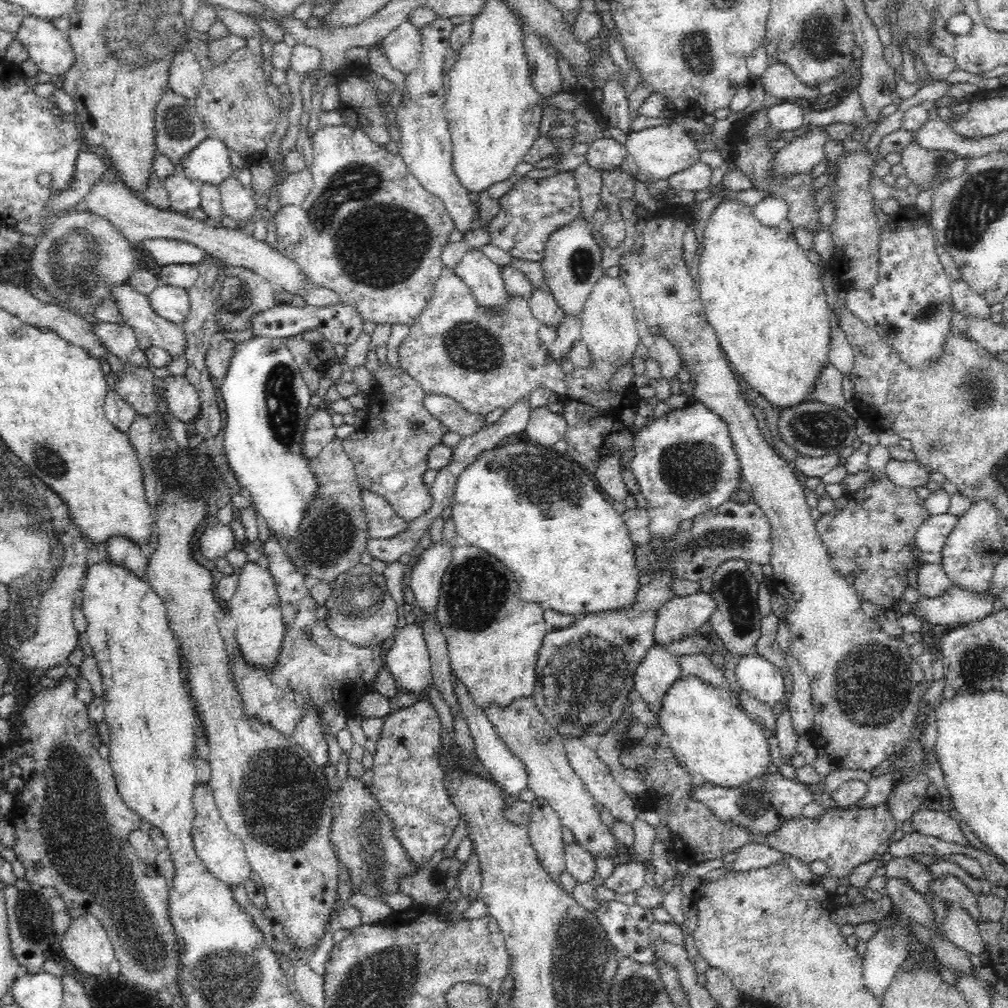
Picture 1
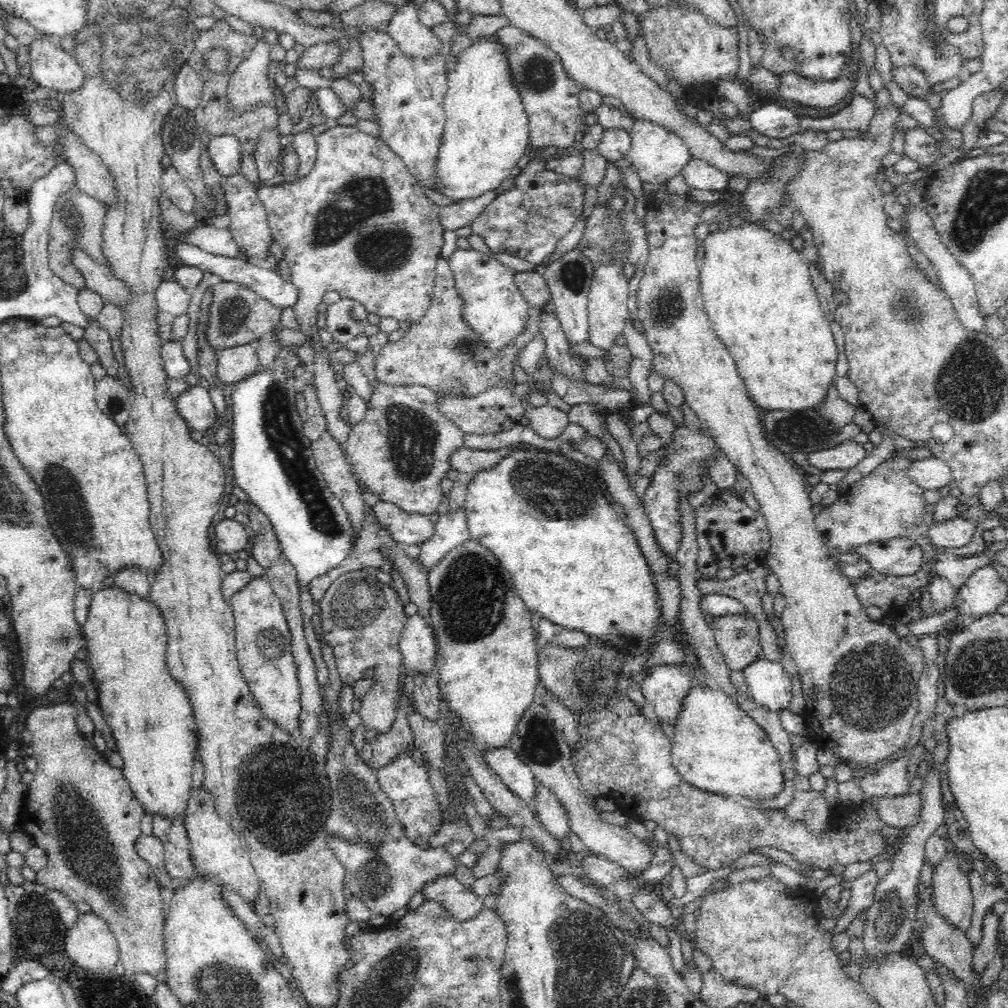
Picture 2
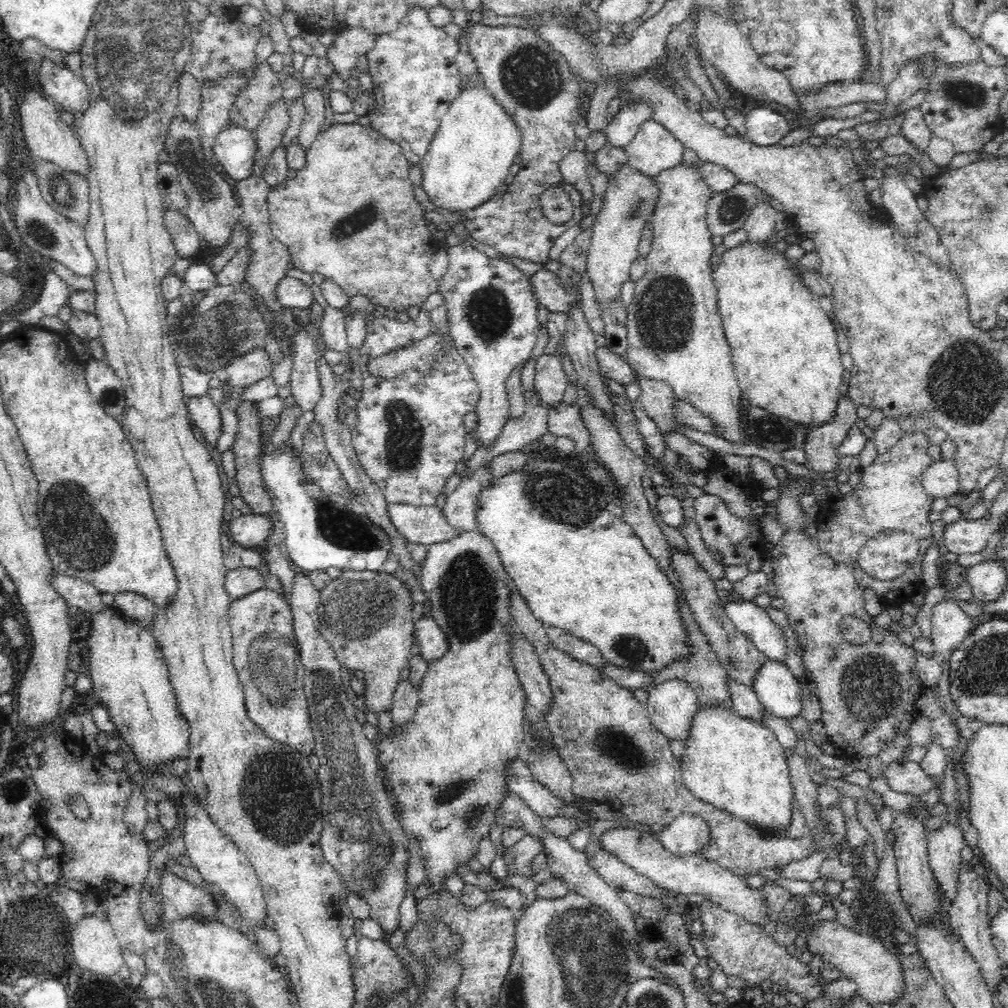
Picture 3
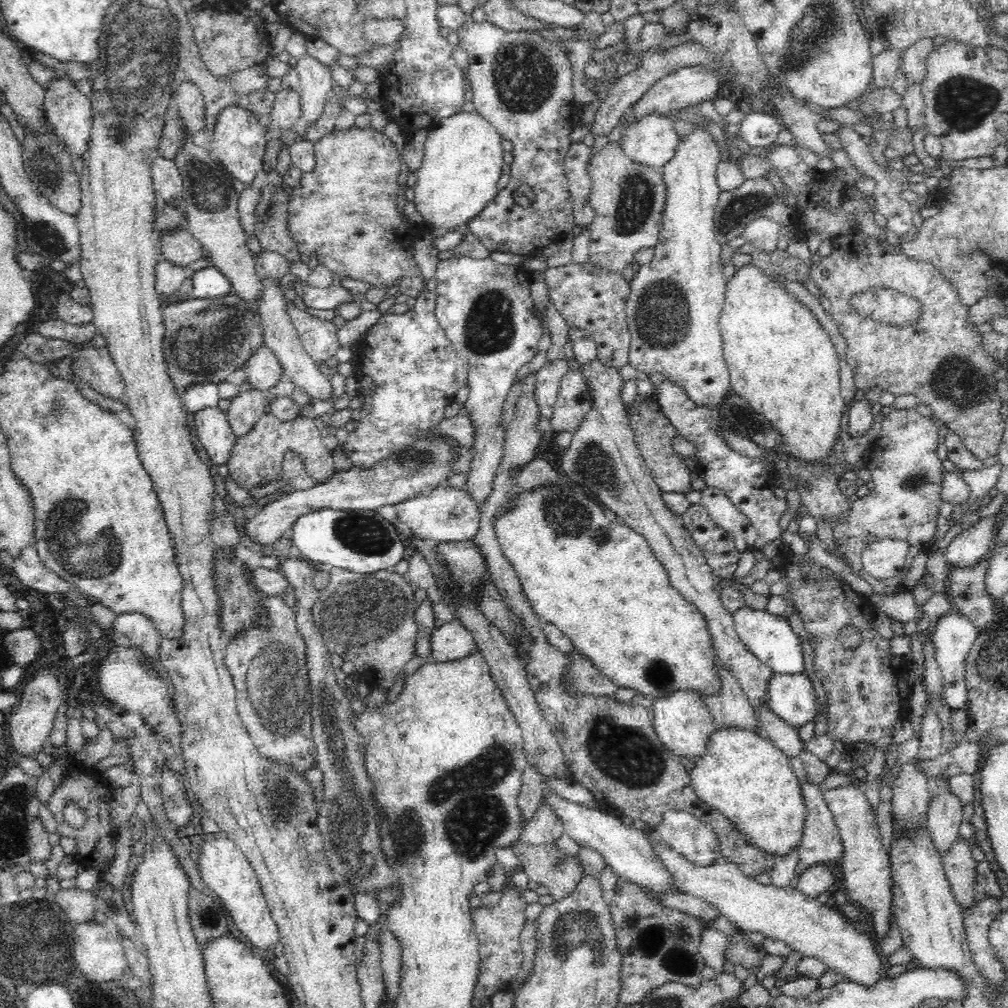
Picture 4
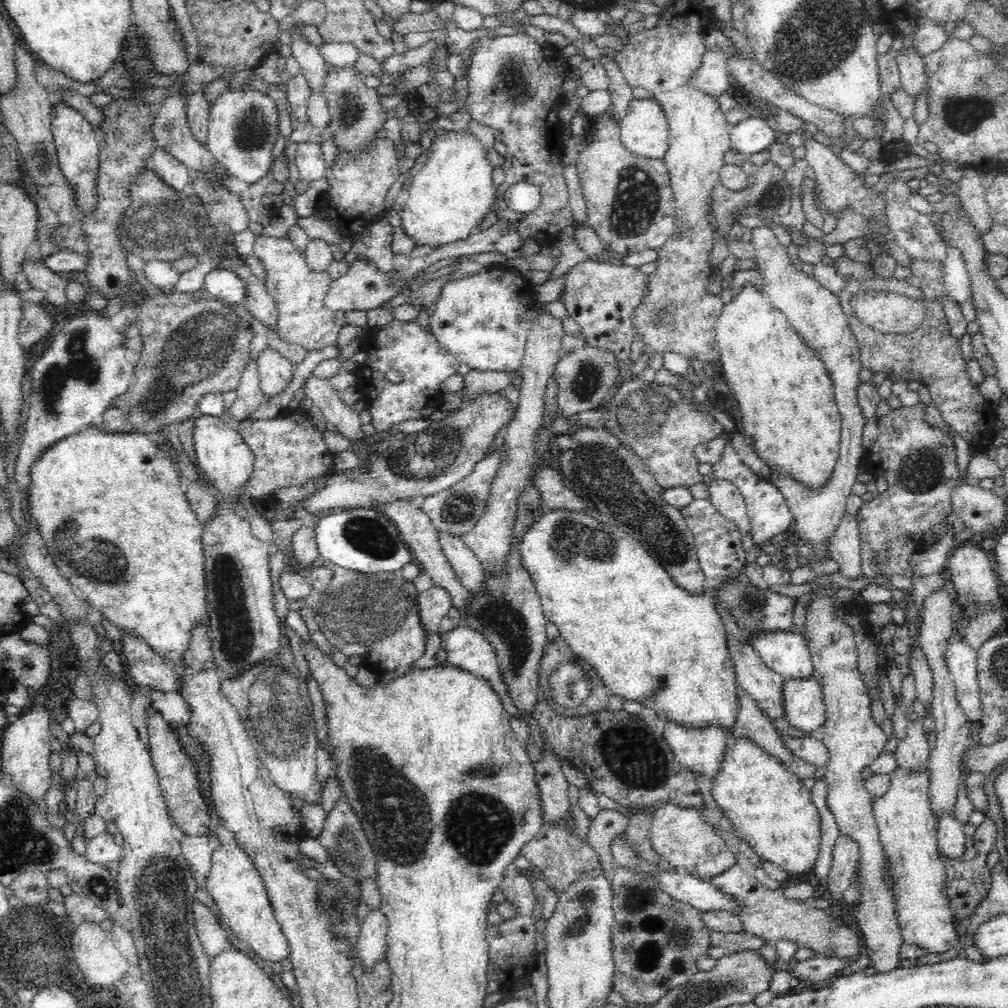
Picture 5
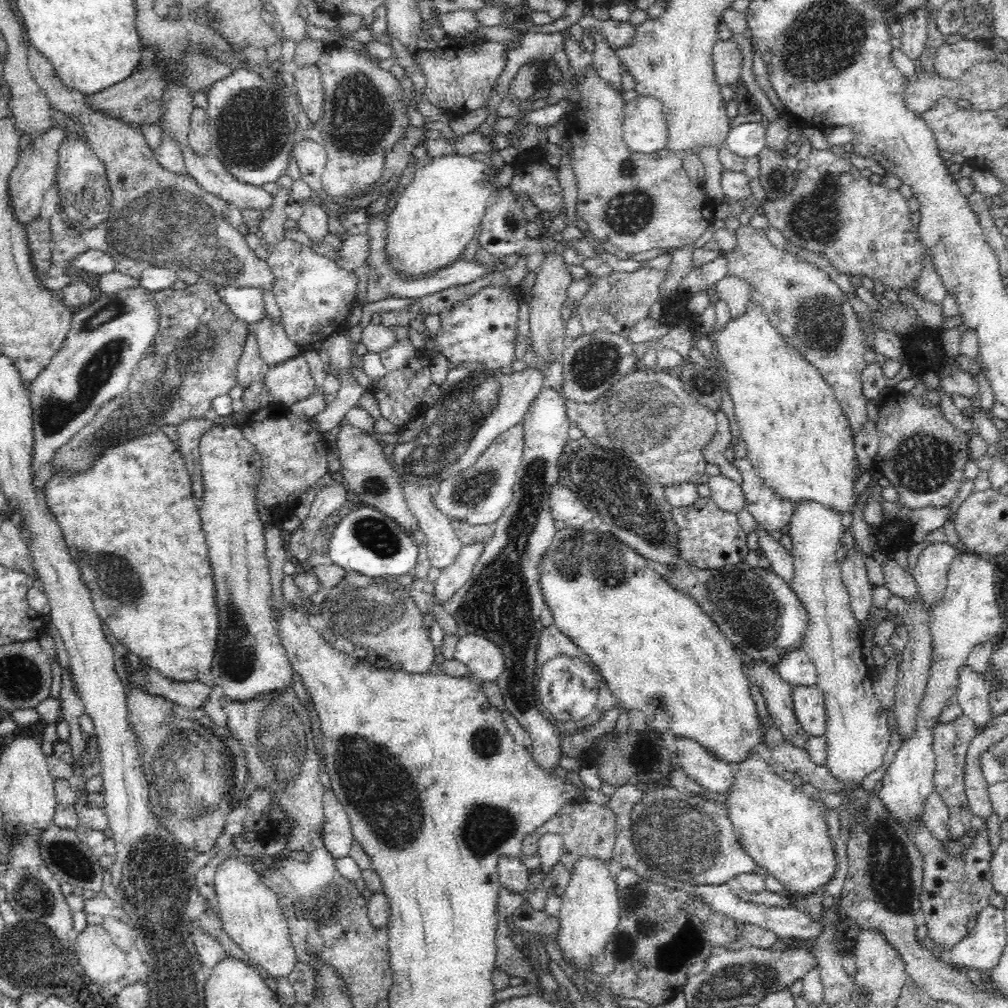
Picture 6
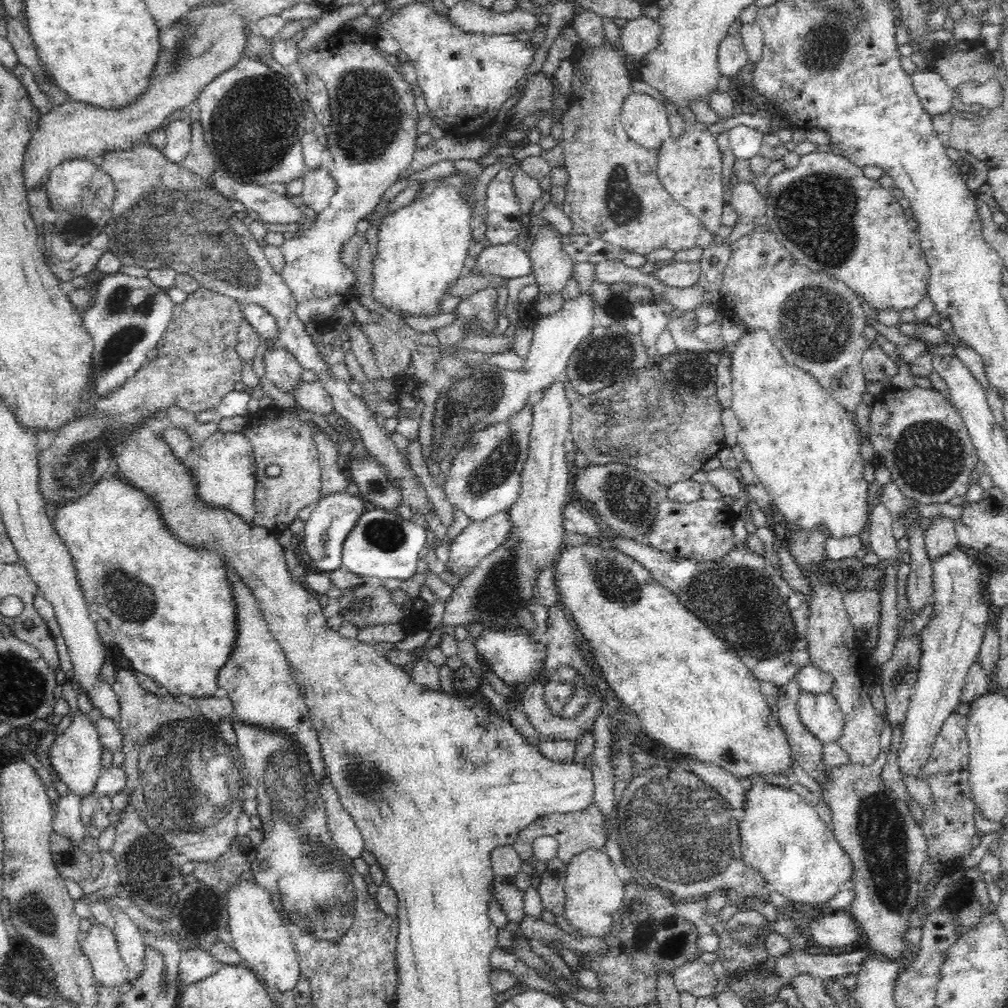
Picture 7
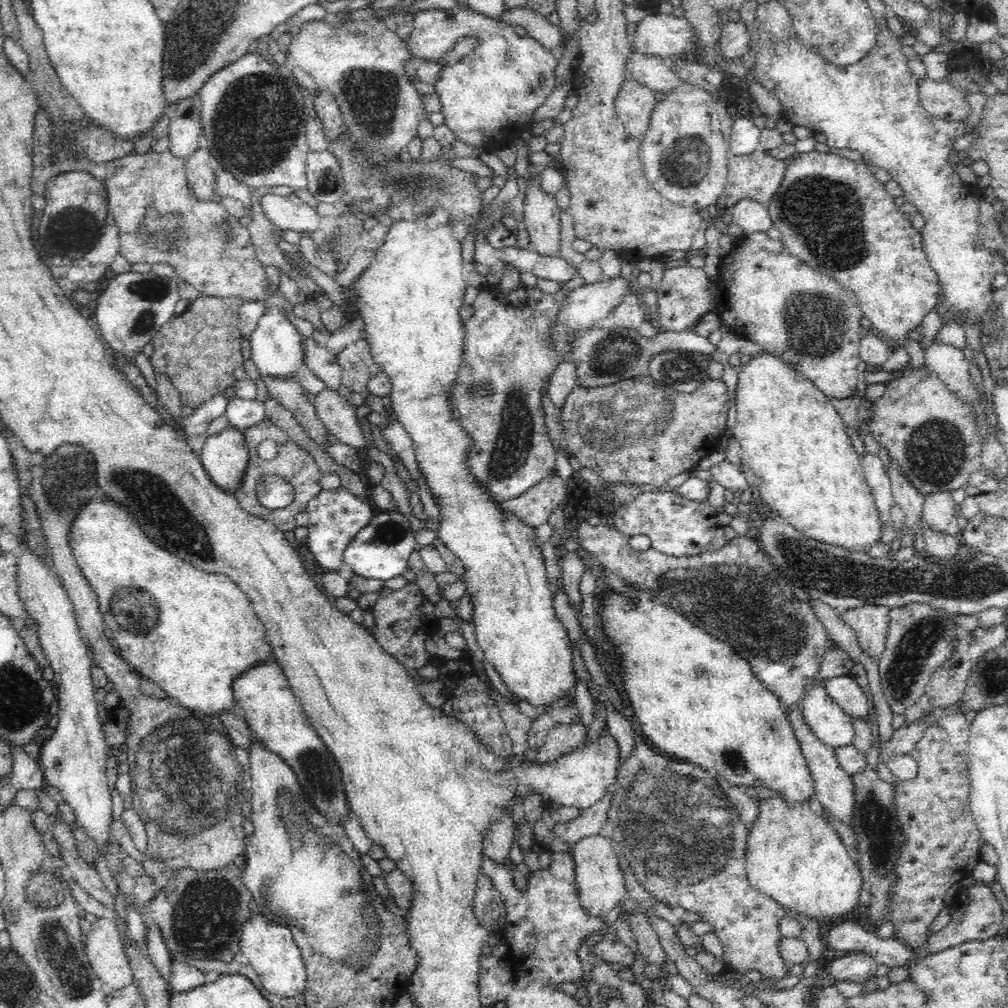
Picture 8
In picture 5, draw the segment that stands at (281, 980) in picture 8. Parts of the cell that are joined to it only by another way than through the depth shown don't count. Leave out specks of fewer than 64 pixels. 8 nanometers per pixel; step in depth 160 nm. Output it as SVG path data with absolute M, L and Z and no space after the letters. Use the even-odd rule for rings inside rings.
M237 844L220 845L214 850L212 868L205 882L207 892L216 902L219 922L224 928L230 928L264 960L280 963L289 955L287 937L276 921L267 886L256 871L256 866Z

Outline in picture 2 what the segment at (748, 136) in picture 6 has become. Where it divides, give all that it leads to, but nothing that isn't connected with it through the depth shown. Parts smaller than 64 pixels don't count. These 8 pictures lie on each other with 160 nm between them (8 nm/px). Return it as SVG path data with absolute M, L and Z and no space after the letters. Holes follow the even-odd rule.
M769 100L747 118L756 132L770 138L788 138L799 132L800 121L796 113Z

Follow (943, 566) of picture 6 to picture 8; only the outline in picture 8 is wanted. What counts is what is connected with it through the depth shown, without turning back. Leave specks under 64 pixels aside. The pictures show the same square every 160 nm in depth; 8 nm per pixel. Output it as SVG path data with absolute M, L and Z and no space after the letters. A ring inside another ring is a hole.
M930 492L926 494L923 505L923 523L930 524L931 528L950 536L959 537L961 529L958 527L956 516L958 509L951 492Z

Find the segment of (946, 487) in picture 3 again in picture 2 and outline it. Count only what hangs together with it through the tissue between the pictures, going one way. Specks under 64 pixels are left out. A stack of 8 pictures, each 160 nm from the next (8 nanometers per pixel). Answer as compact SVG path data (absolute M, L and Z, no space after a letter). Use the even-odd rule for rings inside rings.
M934 457L912 463L908 477L924 490L938 490L954 479L947 461Z

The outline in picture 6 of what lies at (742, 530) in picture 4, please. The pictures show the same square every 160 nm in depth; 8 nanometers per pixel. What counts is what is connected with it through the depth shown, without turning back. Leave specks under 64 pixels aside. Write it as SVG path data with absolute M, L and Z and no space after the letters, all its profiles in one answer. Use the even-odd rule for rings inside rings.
M721 474L708 481L710 497L721 510L738 513L747 507L741 486Z

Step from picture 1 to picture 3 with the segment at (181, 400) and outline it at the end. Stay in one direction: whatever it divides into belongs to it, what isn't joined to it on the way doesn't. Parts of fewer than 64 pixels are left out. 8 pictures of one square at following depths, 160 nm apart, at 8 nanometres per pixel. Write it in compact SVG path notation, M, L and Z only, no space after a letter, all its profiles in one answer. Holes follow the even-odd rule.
M209 395L187 398L188 411L191 413L192 424L202 430L202 436L216 444L220 436L220 410L209 398Z

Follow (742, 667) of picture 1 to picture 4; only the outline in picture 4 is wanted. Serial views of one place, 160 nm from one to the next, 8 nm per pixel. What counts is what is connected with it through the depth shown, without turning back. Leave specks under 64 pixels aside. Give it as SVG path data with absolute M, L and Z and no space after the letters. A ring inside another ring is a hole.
M802 672L791 675L774 673L768 684L767 704L792 728L804 726L817 715L814 686Z

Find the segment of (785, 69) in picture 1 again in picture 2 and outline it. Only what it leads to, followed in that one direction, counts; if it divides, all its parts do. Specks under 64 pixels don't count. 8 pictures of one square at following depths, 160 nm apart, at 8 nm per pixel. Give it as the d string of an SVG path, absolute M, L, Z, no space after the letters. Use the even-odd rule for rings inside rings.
M786 73L778 75L778 80L779 96L803 105L818 106L818 108L830 108L838 104L853 87L851 78L847 74L838 79L826 81Z

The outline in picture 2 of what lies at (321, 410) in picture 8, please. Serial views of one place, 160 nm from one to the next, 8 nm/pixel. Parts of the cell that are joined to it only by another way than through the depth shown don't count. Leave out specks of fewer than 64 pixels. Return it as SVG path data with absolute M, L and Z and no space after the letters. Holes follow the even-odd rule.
M256 344L225 348L218 357L218 379L224 384L238 384L261 369Z

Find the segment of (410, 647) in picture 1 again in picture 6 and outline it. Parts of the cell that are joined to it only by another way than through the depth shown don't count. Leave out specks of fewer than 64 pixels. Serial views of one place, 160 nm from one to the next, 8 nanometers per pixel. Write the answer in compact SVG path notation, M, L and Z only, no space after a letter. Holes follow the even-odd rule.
M477 634L458 637L453 659L465 664L469 674L483 682L494 682L506 668L506 655L500 646Z

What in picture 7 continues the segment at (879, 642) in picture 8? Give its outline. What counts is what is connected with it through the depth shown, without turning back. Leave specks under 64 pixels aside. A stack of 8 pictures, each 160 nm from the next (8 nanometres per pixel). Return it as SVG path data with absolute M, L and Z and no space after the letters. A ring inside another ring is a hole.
M858 590L843 594L849 622L854 628L863 628L869 635L864 641L867 647L876 646L880 628L880 595L870 590Z

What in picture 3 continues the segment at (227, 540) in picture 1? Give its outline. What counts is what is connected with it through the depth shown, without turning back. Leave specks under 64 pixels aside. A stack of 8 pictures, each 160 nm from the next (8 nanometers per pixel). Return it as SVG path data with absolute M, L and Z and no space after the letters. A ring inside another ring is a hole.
M248 514L228 522L228 534L244 549L261 548L274 528L274 514Z

